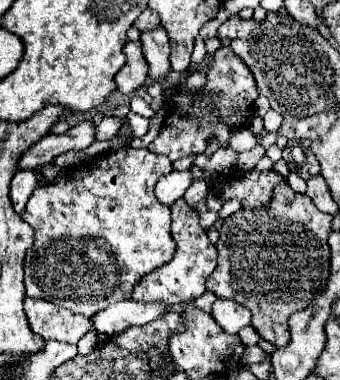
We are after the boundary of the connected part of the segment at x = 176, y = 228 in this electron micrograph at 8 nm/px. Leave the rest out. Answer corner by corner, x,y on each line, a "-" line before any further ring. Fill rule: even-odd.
177,201
171,205
173,211
173,225
171,233
177,241
177,253
165,267
159,267
159,271
153,271
137,283
137,291
133,291
135,301
165,301
165,303
181,303
189,299
197,299
205,293
205,281
211,275
211,271
217,267
217,249
209,241
207,231
199,225
199,215
195,207
191,207
185,201

